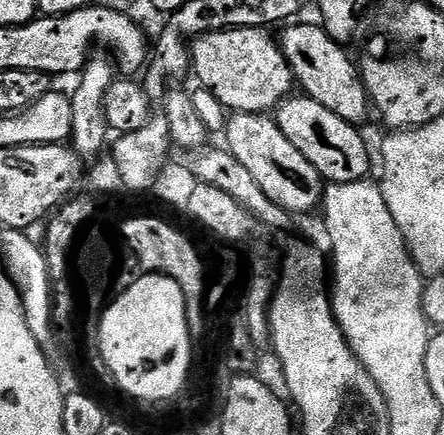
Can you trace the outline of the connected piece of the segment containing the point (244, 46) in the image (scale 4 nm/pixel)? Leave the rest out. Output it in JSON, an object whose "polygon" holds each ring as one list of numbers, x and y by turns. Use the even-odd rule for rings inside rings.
{"polygon":[[233,27,231,31,208,31,193,40,190,49,193,74,198,74,198,79,202,82,199,84,213,93,216,101,226,106,227,112,253,115,270,113,293,92,290,90,295,90,294,74,284,57,281,42,275,36,273,39,270,34,264,27]]}

